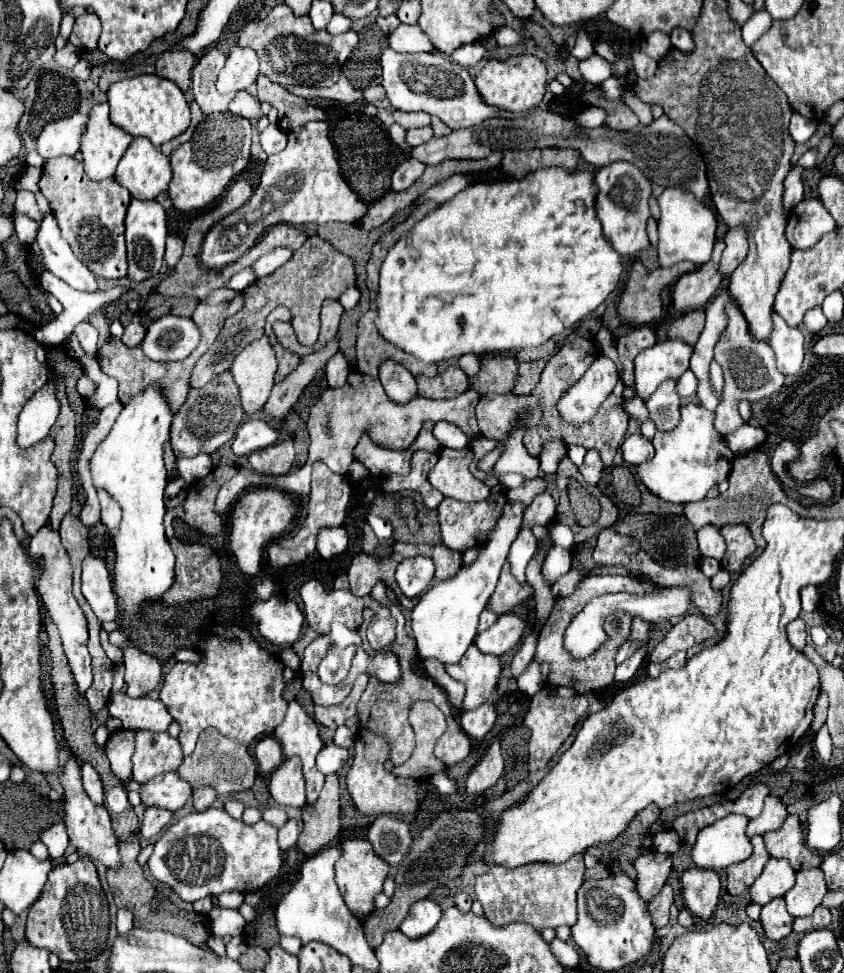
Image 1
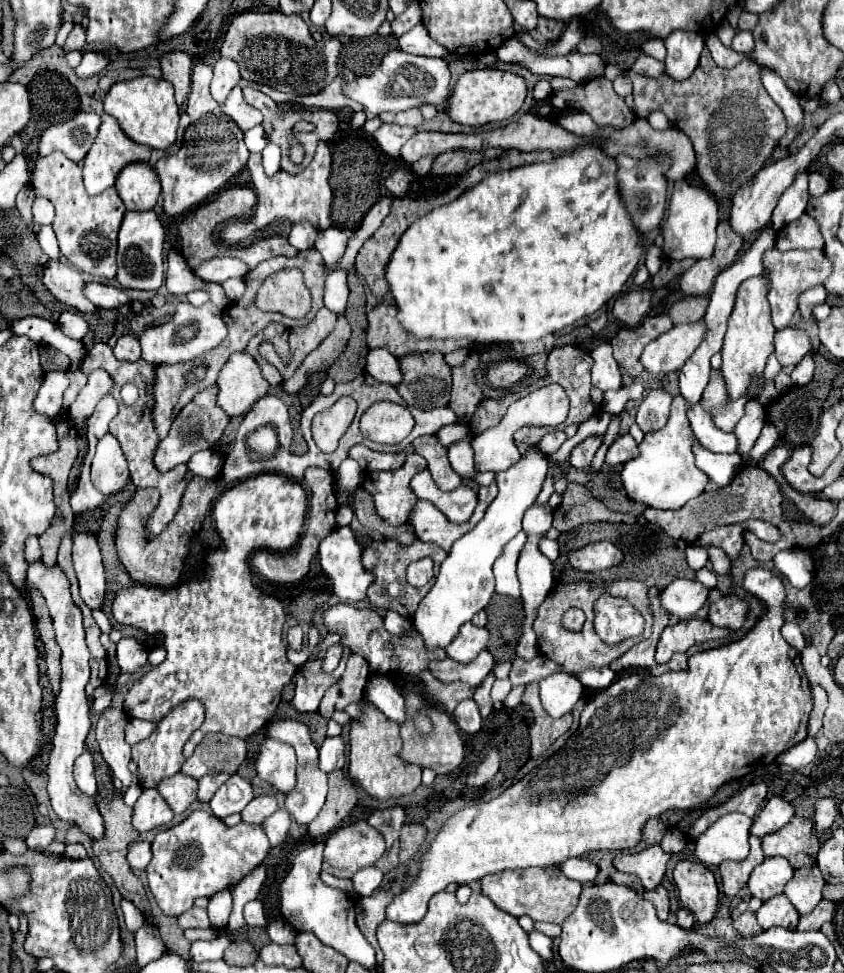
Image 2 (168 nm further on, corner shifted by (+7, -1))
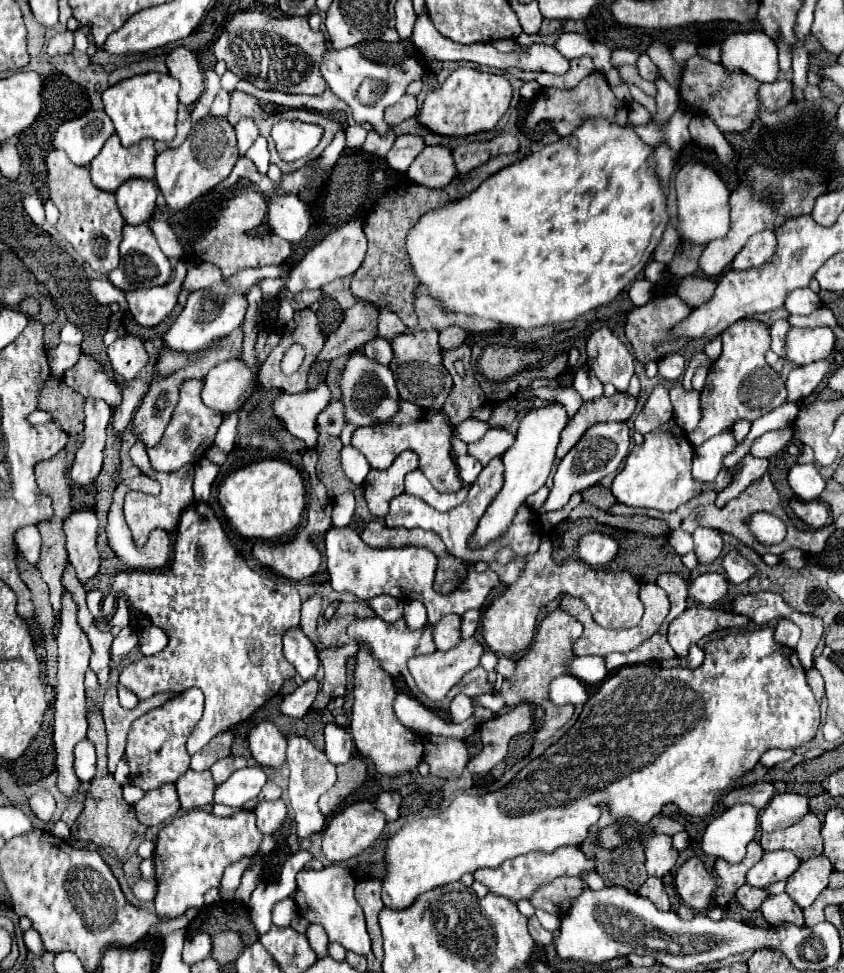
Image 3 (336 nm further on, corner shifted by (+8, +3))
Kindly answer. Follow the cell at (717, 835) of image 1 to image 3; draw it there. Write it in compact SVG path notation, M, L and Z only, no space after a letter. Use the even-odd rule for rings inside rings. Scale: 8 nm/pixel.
M748 803L734 805L706 827L702 851L728 863L740 863L746 855L746 845L756 837L758 825L758 809Z

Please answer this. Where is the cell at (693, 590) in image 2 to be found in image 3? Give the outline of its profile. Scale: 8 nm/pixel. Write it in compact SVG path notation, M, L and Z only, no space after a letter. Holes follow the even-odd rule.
M704 573L690 583L690 599L702 605L714 605L728 593L728 579L720 573Z

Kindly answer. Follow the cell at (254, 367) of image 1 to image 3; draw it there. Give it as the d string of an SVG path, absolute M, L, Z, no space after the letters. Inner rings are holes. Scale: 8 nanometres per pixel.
M228 359L212 367L202 379L202 401L218 413L228 413L238 407L240 395L252 381L250 369L242 359Z

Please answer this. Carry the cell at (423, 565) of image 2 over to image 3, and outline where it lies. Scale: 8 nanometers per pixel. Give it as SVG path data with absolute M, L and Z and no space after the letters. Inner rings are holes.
M332 527L326 533L326 563L328 563L328 573L330 573L334 591L348 591L362 601L368 601L376 595L392 595L400 601L418 599L428 609L428 623L436 623L442 615L448 615L448 613L462 615L468 609L480 609L490 589L498 585L498 575L492 569L486 569L484 573L478 573L472 569L468 573L468 583L462 595L454 593L444 597L432 589L436 555L430 549L424 549L424 547L374 549L366 545L360 539L360 535L350 527L342 527L342 529Z

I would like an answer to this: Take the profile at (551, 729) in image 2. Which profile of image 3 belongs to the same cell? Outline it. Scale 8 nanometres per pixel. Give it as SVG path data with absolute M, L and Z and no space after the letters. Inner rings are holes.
M554 609L548 613L548 617L540 623L538 631L536 631L536 637L534 637L534 643L530 647L530 651L518 661L516 665L516 671L512 673L512 677L504 679L502 681L502 687L500 687L500 695L504 697L504 703L506 707L514 707L514 703L538 703L544 707L546 711L546 721L544 721L544 727L536 733L534 741L544 741L548 737L554 735L554 731L558 731L574 713L574 705L554 705L550 703L550 697L548 697L548 687L550 683L554 681L556 675L568 675L568 663L574 659L574 653L572 653L572 645L574 641L582 635L582 623L576 621L574 617L570 617L566 611L562 609Z

